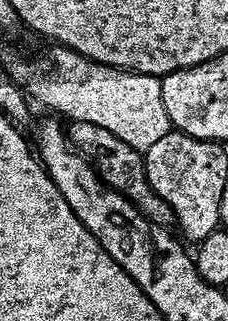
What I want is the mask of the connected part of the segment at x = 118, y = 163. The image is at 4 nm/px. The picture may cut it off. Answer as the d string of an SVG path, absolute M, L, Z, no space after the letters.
M69 121L67 136L70 145L92 165L104 185L110 185L115 191L122 193L154 225L161 227L166 224L165 220L167 222L170 220L169 204L153 190L151 183L145 178L145 158L142 150L127 147L123 139L111 135L111 131L103 127L95 127L95 123Z

